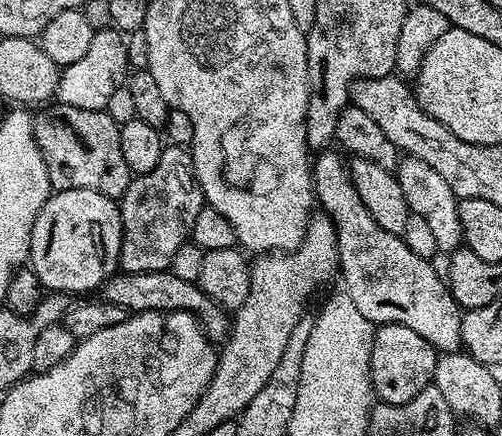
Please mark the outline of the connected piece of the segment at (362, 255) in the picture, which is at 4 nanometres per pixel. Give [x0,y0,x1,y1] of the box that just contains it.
[311,149,463,353]

